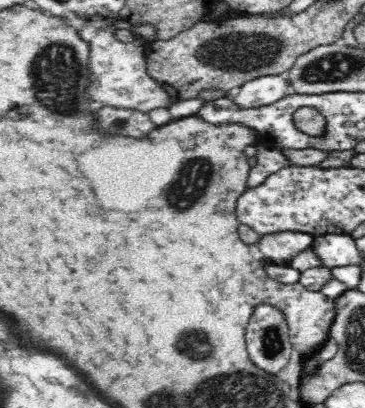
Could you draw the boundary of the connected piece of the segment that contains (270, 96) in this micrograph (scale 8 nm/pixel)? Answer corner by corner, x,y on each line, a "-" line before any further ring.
279,75
261,76
245,82
234,91
233,102
243,109
271,105
290,93
289,82

